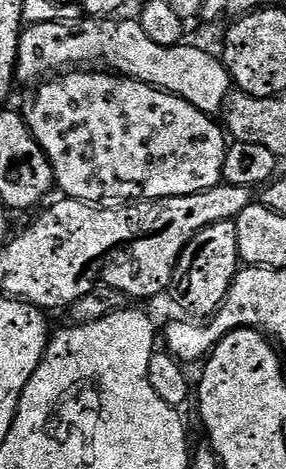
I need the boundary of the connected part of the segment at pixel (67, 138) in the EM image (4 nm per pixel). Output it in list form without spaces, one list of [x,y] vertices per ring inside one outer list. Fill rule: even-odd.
[[[68,70],[63,74],[53,75],[45,79],[37,92],[28,96],[28,101],[22,107],[24,121],[28,123],[28,129],[38,142],[38,146],[46,154],[46,158],[52,167],[54,184],[61,188],[65,197],[82,200],[89,204],[99,205],[101,202],[139,202],[142,200],[161,200],[171,196],[185,196],[186,194],[198,194],[202,190],[210,190],[215,184],[221,183],[224,178],[224,156],[228,152],[226,132],[219,123],[216,124],[209,113],[198,110],[190,102],[186,102],[181,96],[175,96],[173,92],[165,92],[162,88],[155,88],[141,80],[135,80],[132,76],[121,76],[112,70],[102,72],[78,72],[82,70]]]

